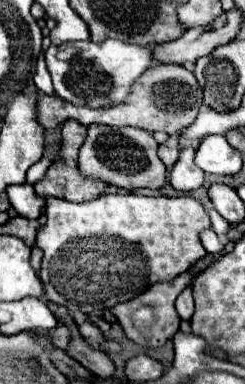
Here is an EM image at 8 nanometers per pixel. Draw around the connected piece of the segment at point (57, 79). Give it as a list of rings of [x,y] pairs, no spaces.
[[[107,39],[103,43],[75,41],[75,43],[63,43],[59,47],[51,45],[45,51],[45,59],[49,73],[53,77],[53,87],[57,97],[73,105],[85,105],[91,109],[99,109],[123,101],[135,79],[145,69],[155,65],[149,45],[141,47],[115,39]]]

